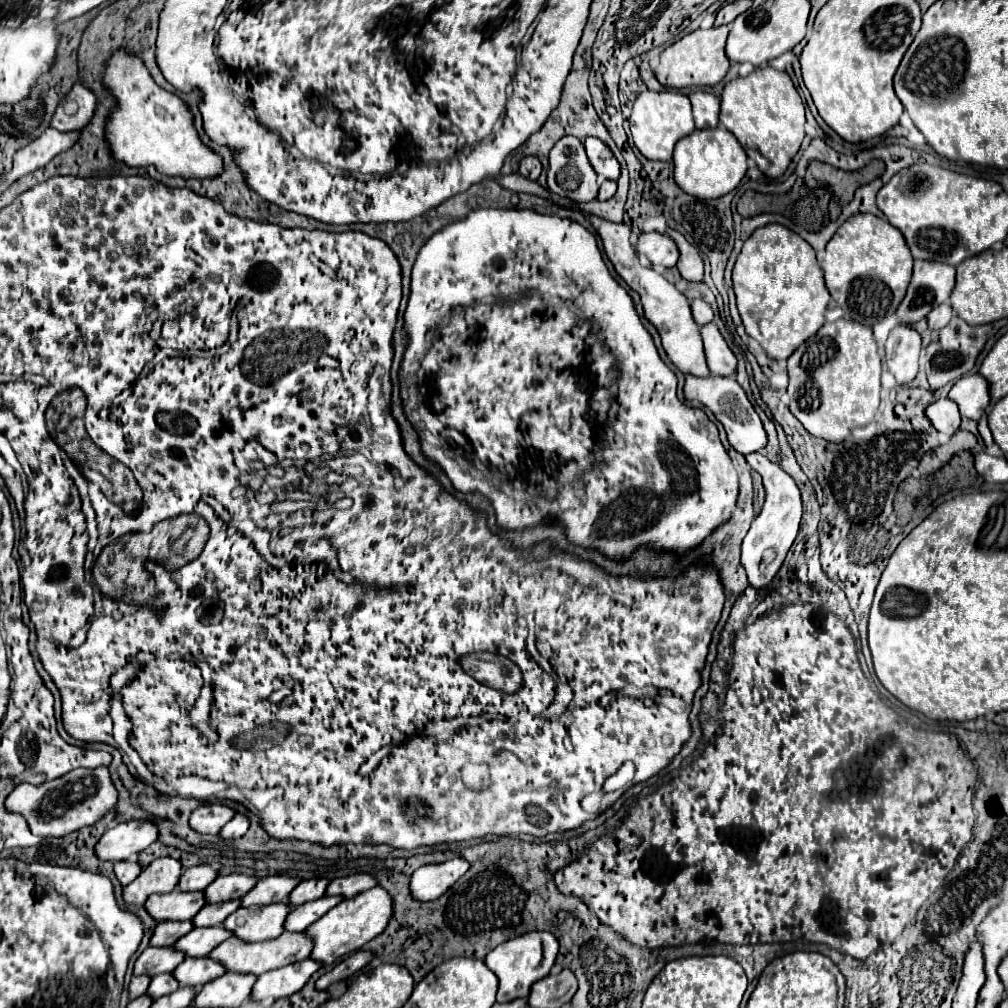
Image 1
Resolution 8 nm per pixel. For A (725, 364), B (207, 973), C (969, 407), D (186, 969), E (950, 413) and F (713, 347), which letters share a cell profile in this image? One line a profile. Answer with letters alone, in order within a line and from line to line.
A F
B D
C
E

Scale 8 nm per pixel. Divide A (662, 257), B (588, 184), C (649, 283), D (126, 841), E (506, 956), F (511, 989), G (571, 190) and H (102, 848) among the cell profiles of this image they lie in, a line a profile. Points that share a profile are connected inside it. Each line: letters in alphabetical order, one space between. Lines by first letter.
A
B G
C
D H
E F

